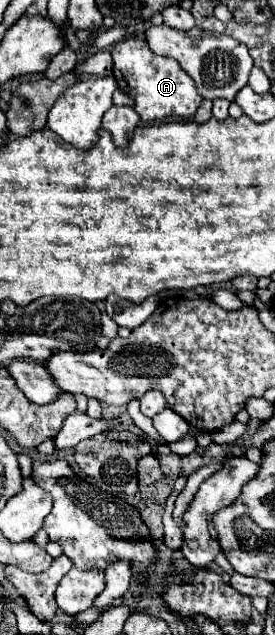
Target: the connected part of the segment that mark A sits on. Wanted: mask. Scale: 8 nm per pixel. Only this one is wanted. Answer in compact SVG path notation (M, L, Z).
M125 39L117 43L111 51L115 67L113 77L117 81L117 87L135 99L135 109L143 123L163 121L171 117L193 117L199 103L203 101L201 95L197 95L197 89L193 87L193 81L185 71L181 71L181 65L173 59L161 59L159 55L153 55L149 51L149 45L145 39Z

